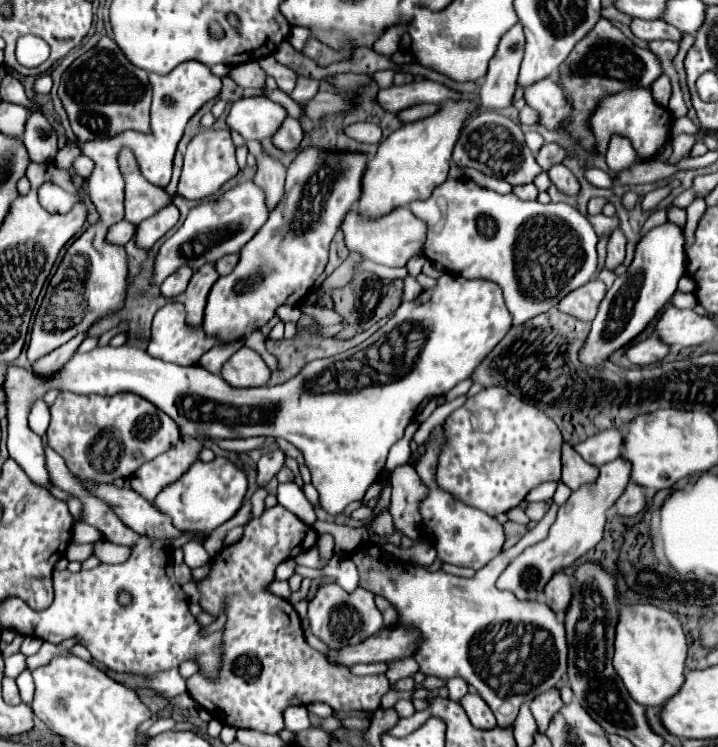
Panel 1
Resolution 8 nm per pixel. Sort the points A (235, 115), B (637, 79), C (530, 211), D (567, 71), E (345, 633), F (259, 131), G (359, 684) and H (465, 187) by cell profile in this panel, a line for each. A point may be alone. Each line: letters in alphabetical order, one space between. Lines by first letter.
A F
B D
C H
E
G

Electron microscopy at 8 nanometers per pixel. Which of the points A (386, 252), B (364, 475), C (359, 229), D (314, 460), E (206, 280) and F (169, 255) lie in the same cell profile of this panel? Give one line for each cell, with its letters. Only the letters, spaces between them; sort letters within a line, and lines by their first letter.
A C
B D
E
F

